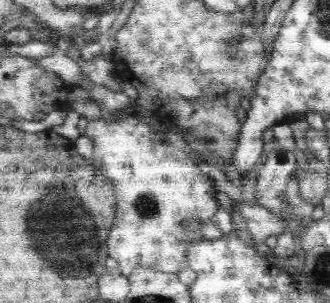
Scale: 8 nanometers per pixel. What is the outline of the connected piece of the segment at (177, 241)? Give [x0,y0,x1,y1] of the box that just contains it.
[85,115,223,277]

